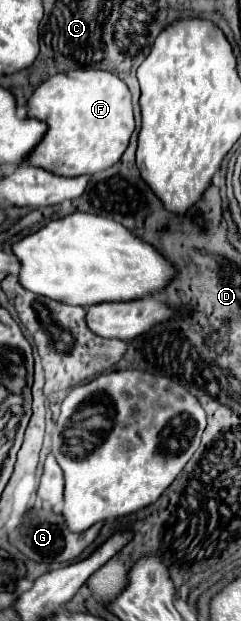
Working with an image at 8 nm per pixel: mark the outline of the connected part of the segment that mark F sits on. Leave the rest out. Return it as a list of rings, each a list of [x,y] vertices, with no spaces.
[[[101,69],[67,71],[49,77],[29,97],[27,117],[47,123],[43,139],[27,155],[27,161],[61,177],[95,175],[109,169],[121,159],[135,129],[127,85],[117,75]]]

